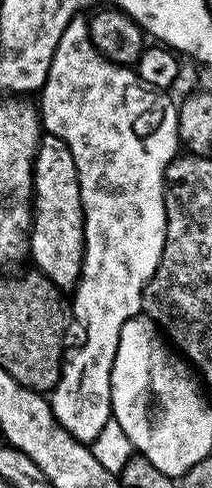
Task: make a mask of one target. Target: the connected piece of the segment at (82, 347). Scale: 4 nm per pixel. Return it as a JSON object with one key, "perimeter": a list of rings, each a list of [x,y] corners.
{"perimeter":[[[79,16],[73,18],[71,22],[64,28],[64,32],[60,36],[60,44],[56,44],[56,52],[52,56],[52,64],[46,70],[46,83],[43,84],[40,91],[40,97],[42,97],[42,102],[40,101],[40,117],[42,120],[42,129],[47,134],[55,134],[60,140],[64,140],[64,144],[68,144],[68,148],[72,152],[72,160],[76,164],[76,176],[78,177],[78,183],[80,184],[80,204],[82,205],[82,211],[84,212],[84,260],[82,261],[82,275],[78,281],[77,286],[74,287],[72,291],[72,297],[74,297],[74,306],[72,302],[72,322],[78,325],[78,330],[82,333],[82,343],[75,348],[74,351],[67,353],[62,360],[62,375],[60,380],[54,385],[53,390],[49,391],[48,401],[52,412],[56,416],[56,420],[62,427],[64,427],[68,433],[71,434],[77,442],[84,442],[91,444],[100,435],[100,430],[104,428],[106,424],[112,418],[112,411],[110,405],[112,404],[112,364],[116,360],[116,344],[120,344],[120,328],[124,328],[124,324],[130,318],[135,318],[137,314],[142,313],[142,290],[148,284],[148,280],[156,272],[156,268],[160,264],[160,256],[162,255],[162,249],[164,248],[164,240],[166,239],[166,169],[168,164],[174,161],[175,158],[179,157],[180,154],[180,143],[178,141],[178,108],[175,99],[170,99],[171,95],[165,90],[154,90],[150,86],[143,86],[142,81],[138,79],[137,73],[131,67],[128,66],[117,66],[115,62],[110,62],[94,47],[92,40],[90,39],[90,27],[88,25],[87,19],[85,17]]]}

